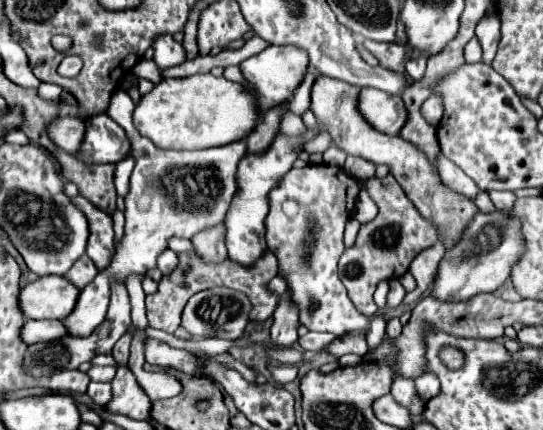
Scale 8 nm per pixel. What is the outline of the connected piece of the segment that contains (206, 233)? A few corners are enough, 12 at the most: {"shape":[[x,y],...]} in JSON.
{"shape":[[224,222],[202,230],[192,238],[204,260],[226,258]]}

